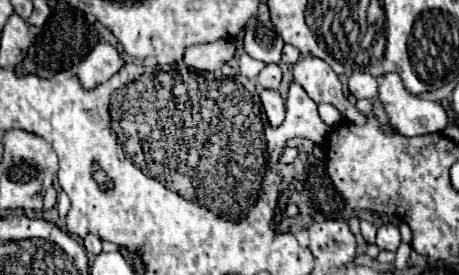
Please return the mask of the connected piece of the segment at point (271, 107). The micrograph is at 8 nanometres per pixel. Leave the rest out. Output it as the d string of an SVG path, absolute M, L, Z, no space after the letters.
M260 90L260 98L262 98L270 126L274 126L274 128L280 126L284 122L284 114L286 114L284 100L280 98L280 94L276 90Z

